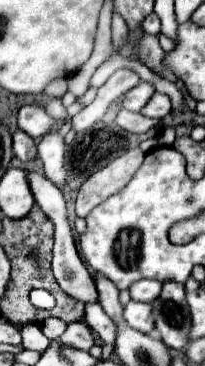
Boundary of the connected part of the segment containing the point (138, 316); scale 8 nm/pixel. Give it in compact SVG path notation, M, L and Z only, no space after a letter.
M130 301L124 307L124 317L130 323L130 327L134 327L136 331L142 331L142 333L154 331L154 317L152 317L152 305L150 303Z

